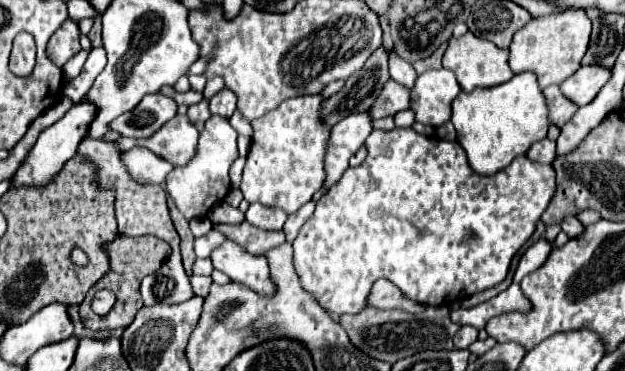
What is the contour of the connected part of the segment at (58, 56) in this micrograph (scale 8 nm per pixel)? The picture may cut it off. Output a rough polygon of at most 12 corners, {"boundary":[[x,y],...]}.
{"boundary":[[76,20],[48,42],[48,58],[62,68],[80,50]]}

